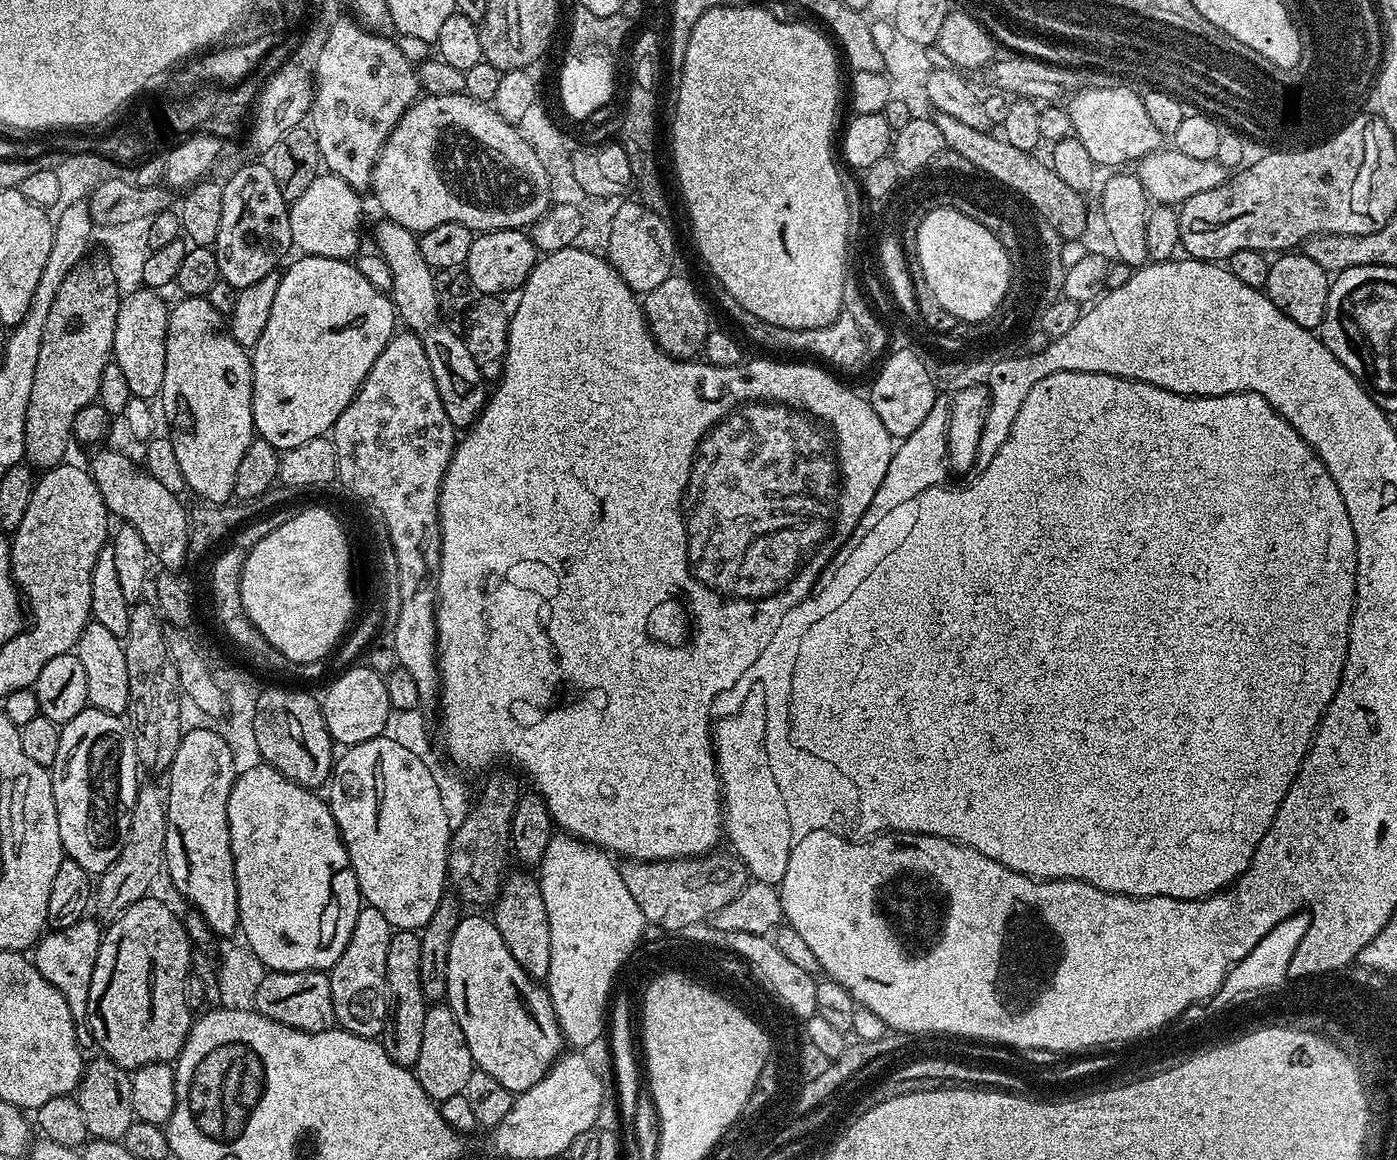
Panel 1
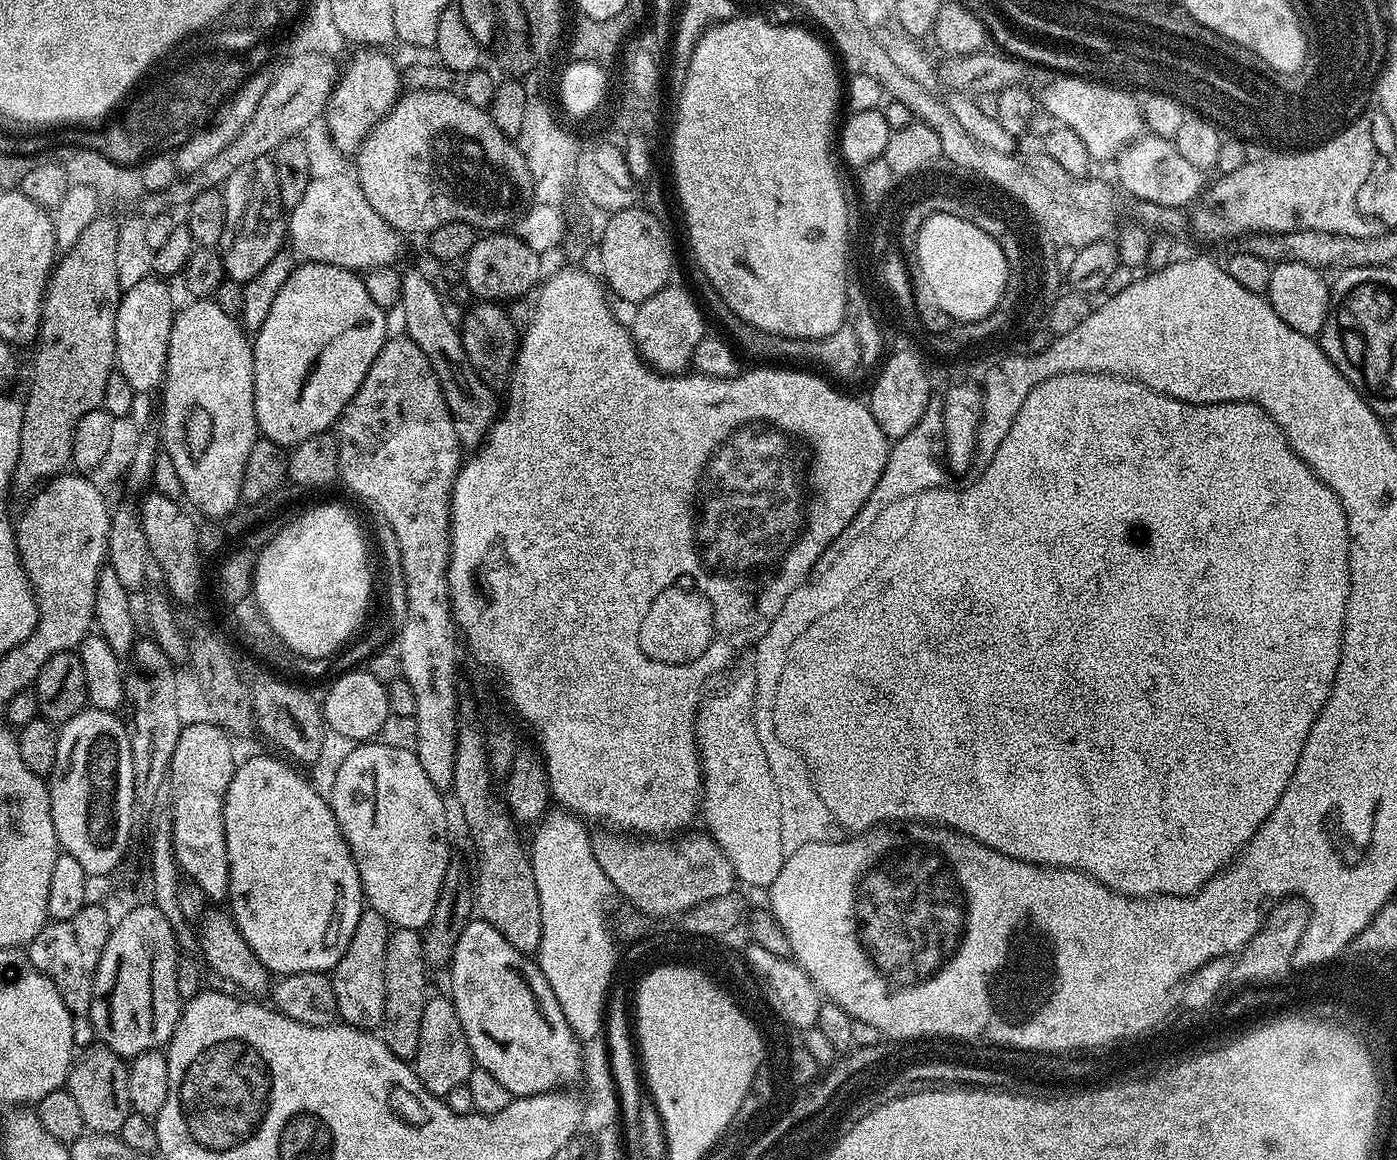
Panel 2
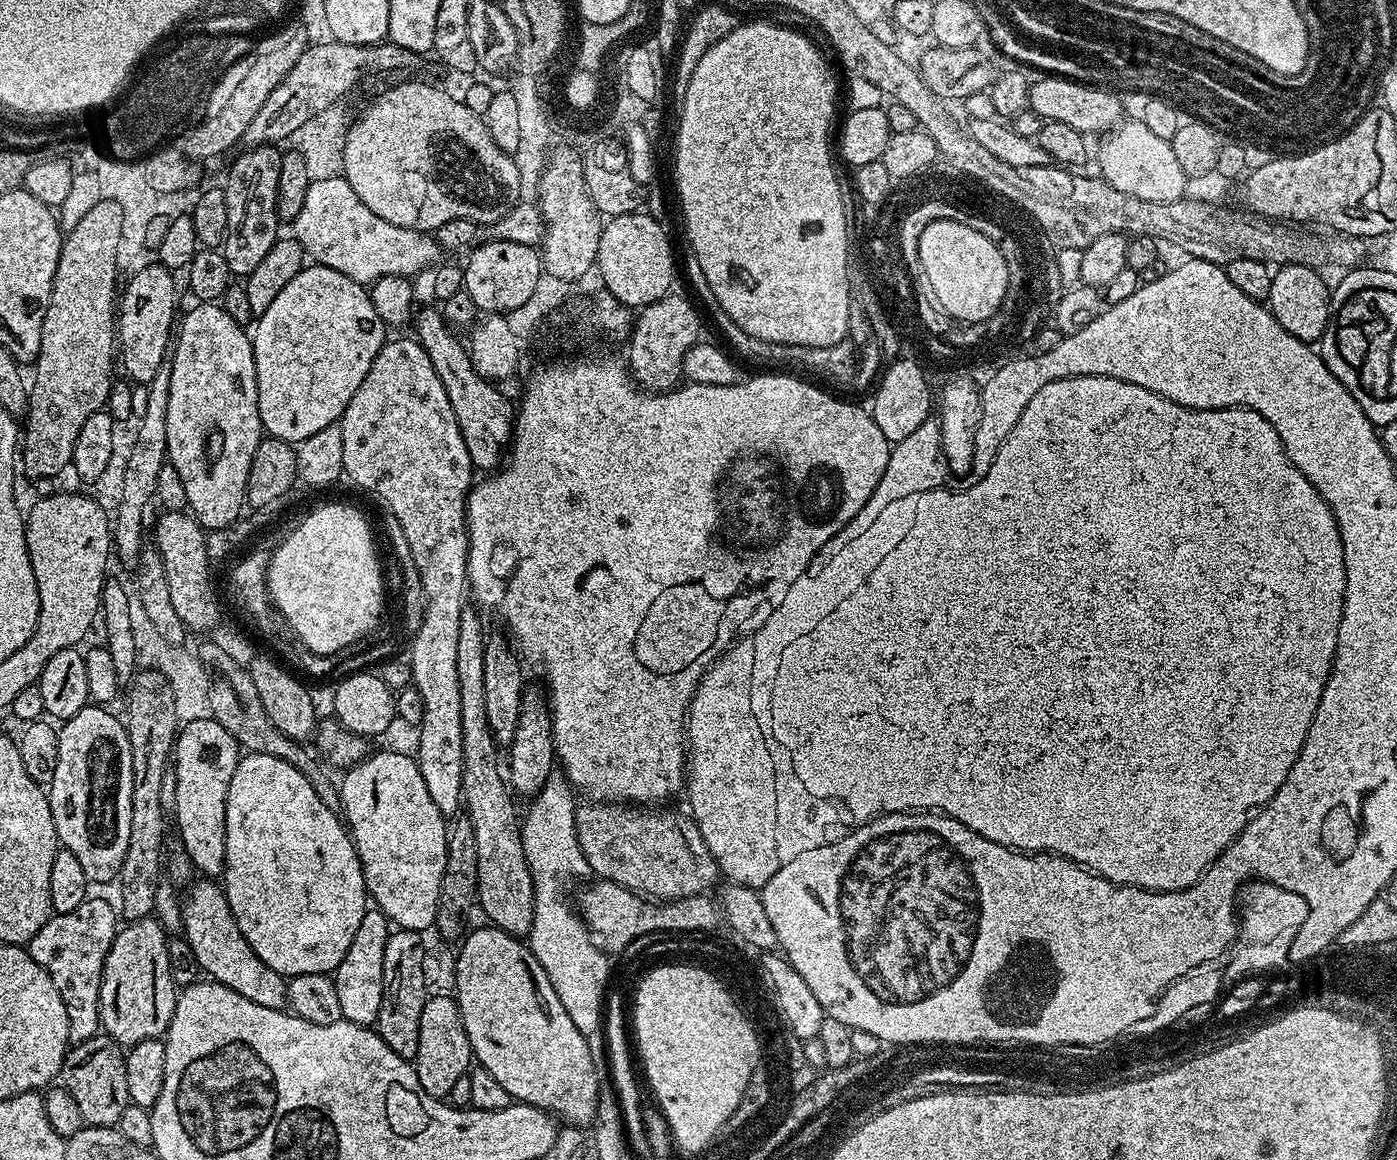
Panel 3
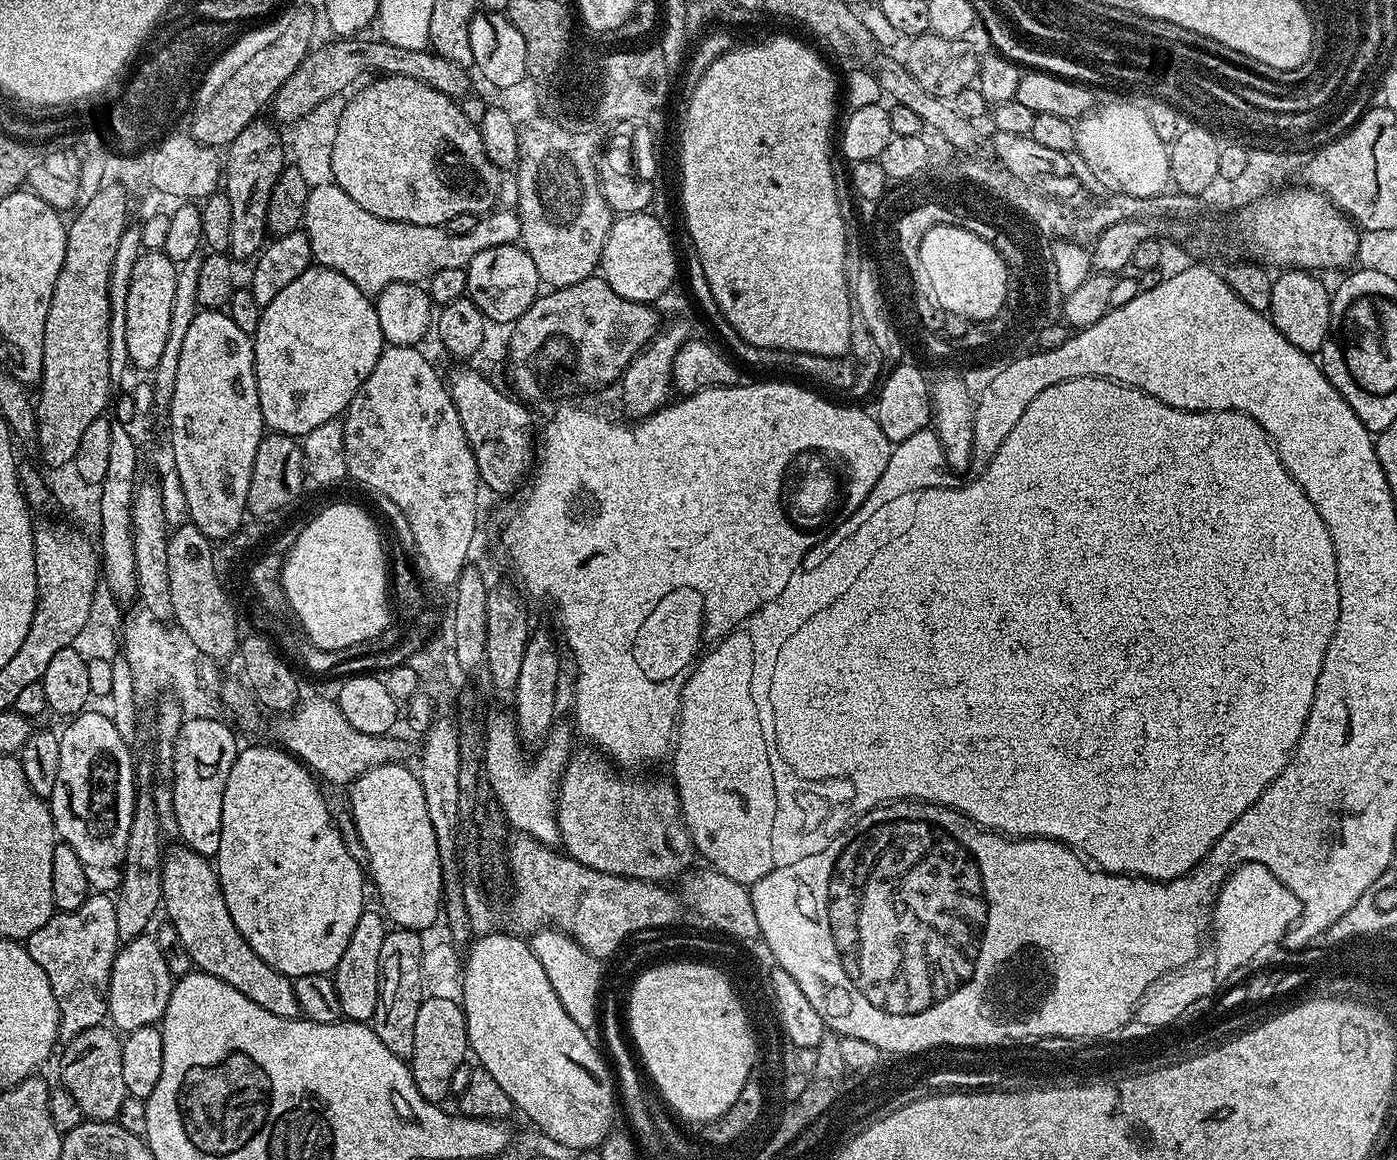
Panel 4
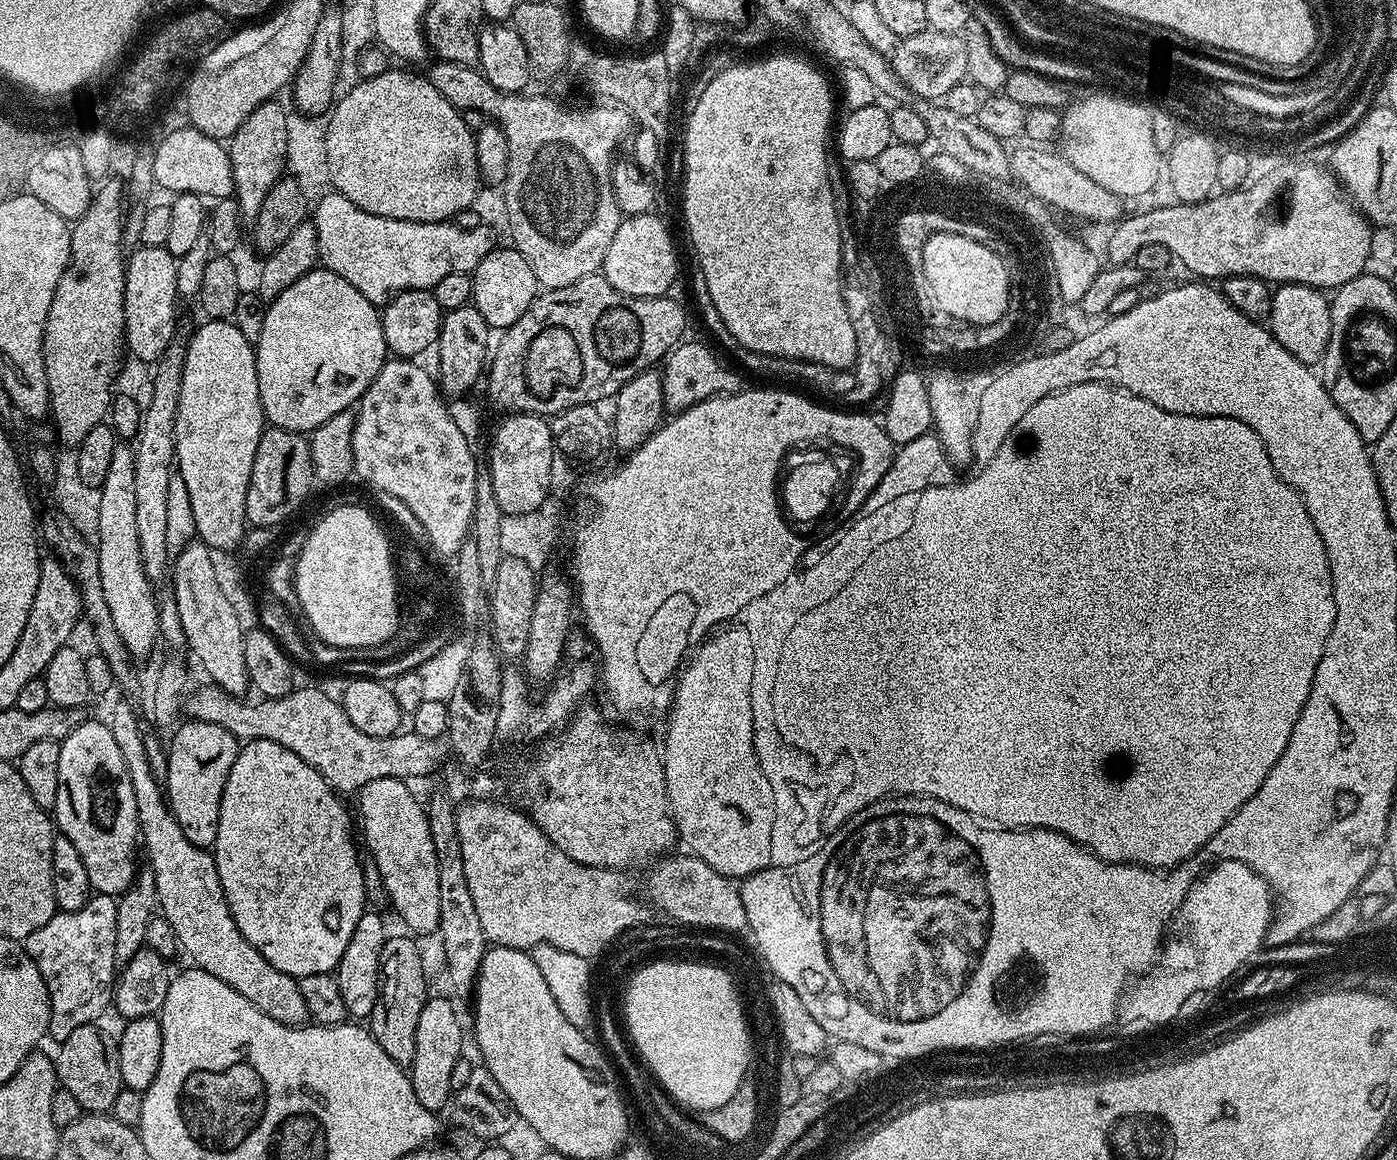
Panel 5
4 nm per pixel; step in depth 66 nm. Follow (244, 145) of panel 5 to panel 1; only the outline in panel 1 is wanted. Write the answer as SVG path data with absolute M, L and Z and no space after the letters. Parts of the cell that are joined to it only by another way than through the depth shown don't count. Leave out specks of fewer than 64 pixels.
M262 163L244 164L228 181L223 181L222 194L222 218L218 227L218 234L214 245L216 254L216 261L218 262L218 270L220 271L220 278L226 282L230 282L230 286L234 286L238 290L251 286L254 282L258 282L262 278L266 278L266 274L277 271L281 267L280 259L287 254L288 251L293 251L294 245L292 243L292 235L290 234L290 218L288 217L288 209L290 207L289 201L282 198L282 193L278 190L278 185L274 183L274 174L270 174L270 170Z

